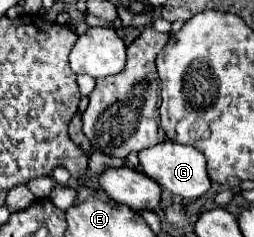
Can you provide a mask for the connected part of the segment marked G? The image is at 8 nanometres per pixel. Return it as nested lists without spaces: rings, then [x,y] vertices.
[[[164,140],[158,146],[142,150],[138,154],[138,158],[140,158],[140,166],[142,166],[144,174],[148,174],[162,188],[170,190],[172,194],[176,194],[184,200],[196,200],[210,188],[210,178],[208,178],[208,172],[206,172],[206,158],[194,146]]]

